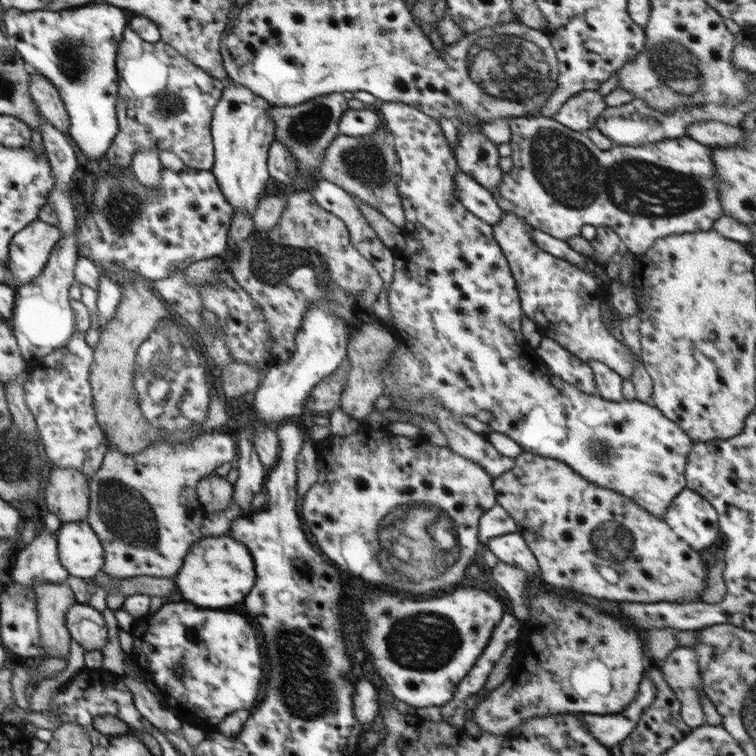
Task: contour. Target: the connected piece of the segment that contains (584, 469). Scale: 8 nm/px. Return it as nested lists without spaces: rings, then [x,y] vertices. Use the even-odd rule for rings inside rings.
[[[402,101],[383,102],[378,112],[392,136],[393,145],[399,157],[397,167],[400,174],[399,196],[406,219],[406,224],[403,226],[406,246],[394,252],[396,255],[394,264],[400,267],[401,270],[394,269],[394,279],[389,284],[390,290],[388,290],[388,308],[390,308],[390,316],[392,316],[392,325],[383,324],[383,321],[386,320],[381,320],[381,324],[386,326],[396,338],[396,349],[392,351],[392,357],[388,359],[388,365],[380,373],[382,384],[384,384],[383,396],[390,399],[391,408],[399,411],[408,411],[411,408],[411,404],[409,404],[411,401],[420,401],[421,398],[433,397],[441,403],[441,406],[446,411],[450,411],[456,418],[462,416],[476,418],[486,424],[491,431],[506,434],[506,436],[515,440],[521,446],[522,452],[530,452],[531,454],[566,464],[566,467],[572,468],[576,474],[586,478],[588,482],[598,484],[598,486],[608,488],[608,490],[614,490],[614,492],[620,492],[620,495],[634,500],[638,506],[648,510],[652,516],[664,520],[664,514],[666,514],[672,498],[687,487],[685,467],[688,463],[690,452],[693,450],[692,444],[694,441],[684,430],[678,427],[678,424],[663,416],[662,412],[659,412],[658,408],[655,408],[650,402],[644,403],[638,400],[624,400],[618,403],[609,402],[599,395],[584,393],[576,385],[568,384],[559,376],[556,376],[548,366],[544,366],[544,362],[542,362],[535,349],[530,346],[522,334],[522,317],[524,314],[522,306],[520,306],[520,294],[518,288],[516,288],[516,282],[506,257],[498,242],[495,241],[493,227],[468,212],[456,197],[454,178],[456,178],[458,166],[439,121],[420,111],[414,105],[408,105]]]

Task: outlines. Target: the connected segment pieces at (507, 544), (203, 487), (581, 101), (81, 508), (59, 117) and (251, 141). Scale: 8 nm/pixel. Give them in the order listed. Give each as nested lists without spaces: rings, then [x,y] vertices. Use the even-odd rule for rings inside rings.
[[[517,531],[488,539],[485,544],[500,561],[514,567],[522,567],[529,575],[541,574],[538,560]]]
[[[218,474],[204,476],[197,487],[197,496],[206,513],[226,511],[233,503],[234,486]]]
[[[582,90],[570,96],[553,118],[560,124],[583,133],[596,126],[600,113],[606,107],[604,96],[598,90]]]
[[[70,468],[52,471],[45,489],[48,512],[56,514],[62,523],[87,520],[90,488],[82,472]]]
[[[28,66],[30,72],[30,94],[39,109],[40,114],[58,131],[70,134],[70,120],[64,103],[60,98],[58,89],[54,83],[38,73],[32,66]]]
[[[231,81],[226,83],[222,99],[218,100],[213,111],[212,135],[216,148],[216,163],[211,168],[216,182],[226,202],[234,208],[234,213],[255,214],[265,188],[270,180],[268,172],[268,149],[274,142],[274,120],[270,116],[270,107],[264,98],[250,92],[242,84]]]

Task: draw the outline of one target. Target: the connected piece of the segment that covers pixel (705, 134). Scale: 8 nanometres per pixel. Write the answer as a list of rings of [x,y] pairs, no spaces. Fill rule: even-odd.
[[[702,120],[688,124],[685,135],[700,144],[722,146],[722,148],[738,148],[744,144],[744,130],[740,126],[732,126],[716,120]]]

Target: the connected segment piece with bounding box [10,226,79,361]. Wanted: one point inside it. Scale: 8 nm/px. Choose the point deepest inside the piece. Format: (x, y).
(43, 321)

